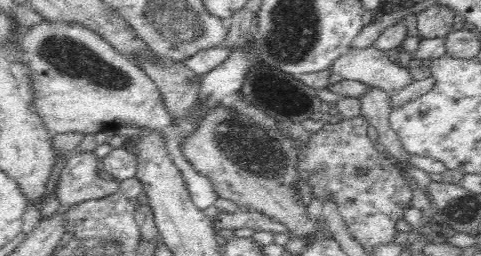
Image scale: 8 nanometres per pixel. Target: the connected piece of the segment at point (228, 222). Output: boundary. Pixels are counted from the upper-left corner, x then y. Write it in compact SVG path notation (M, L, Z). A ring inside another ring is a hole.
M237 208L231 214L220 212L213 220L215 231L222 229L252 229L253 231L268 231L269 233L285 233L289 229L285 225L275 222L273 219L267 218L257 211L245 210Z

